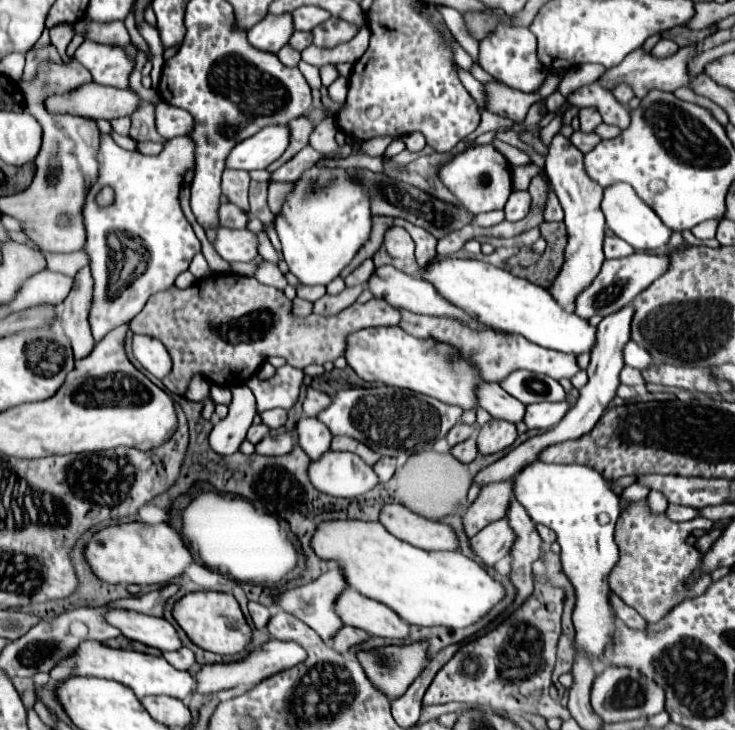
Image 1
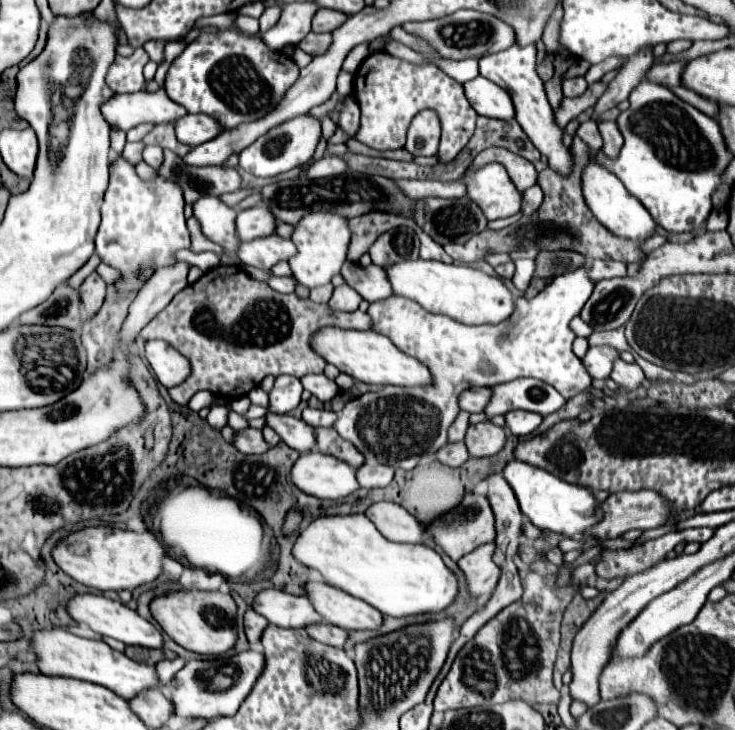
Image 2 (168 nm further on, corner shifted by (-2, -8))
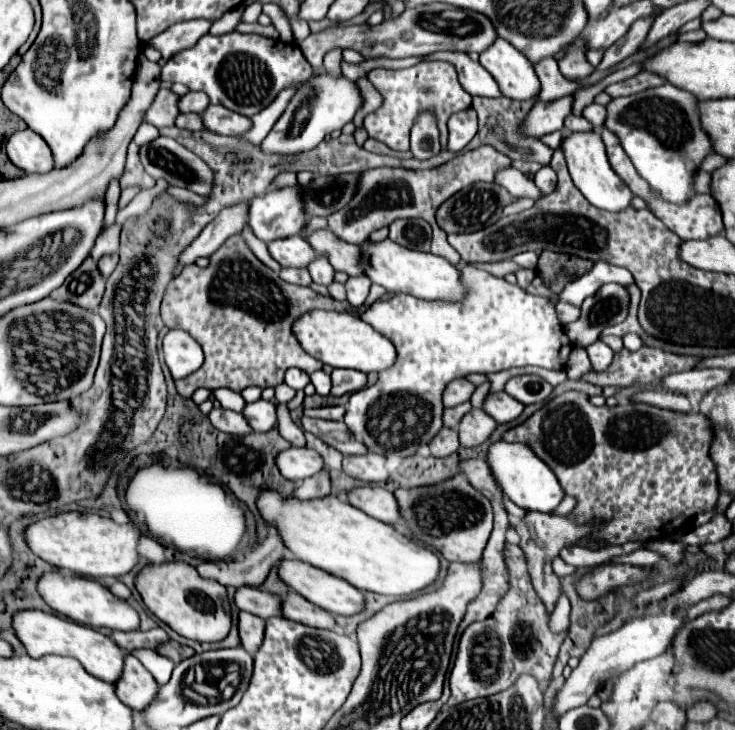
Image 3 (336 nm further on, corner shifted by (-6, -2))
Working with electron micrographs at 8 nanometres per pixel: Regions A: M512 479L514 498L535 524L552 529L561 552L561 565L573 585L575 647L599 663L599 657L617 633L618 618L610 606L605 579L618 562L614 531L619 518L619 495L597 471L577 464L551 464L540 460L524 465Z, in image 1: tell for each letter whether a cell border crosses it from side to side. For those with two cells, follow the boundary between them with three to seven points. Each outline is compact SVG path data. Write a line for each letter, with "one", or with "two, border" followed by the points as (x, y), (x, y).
A: one

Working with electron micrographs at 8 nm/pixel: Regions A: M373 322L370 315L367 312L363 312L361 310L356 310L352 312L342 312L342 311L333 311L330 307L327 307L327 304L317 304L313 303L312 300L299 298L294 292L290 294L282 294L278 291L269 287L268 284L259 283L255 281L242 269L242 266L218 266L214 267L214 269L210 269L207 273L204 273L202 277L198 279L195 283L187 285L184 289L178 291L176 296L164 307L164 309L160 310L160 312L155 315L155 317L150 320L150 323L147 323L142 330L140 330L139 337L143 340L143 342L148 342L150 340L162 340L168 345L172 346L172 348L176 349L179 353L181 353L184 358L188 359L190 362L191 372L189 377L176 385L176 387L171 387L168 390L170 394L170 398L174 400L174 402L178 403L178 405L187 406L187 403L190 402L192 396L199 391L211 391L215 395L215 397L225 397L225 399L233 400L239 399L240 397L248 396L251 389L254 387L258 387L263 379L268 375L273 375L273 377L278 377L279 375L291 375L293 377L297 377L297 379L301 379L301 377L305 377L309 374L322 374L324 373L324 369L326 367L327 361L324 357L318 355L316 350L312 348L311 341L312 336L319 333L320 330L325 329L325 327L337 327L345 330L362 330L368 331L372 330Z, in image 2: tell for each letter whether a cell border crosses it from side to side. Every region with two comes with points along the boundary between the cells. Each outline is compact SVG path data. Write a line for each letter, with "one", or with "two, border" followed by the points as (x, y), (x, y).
A: one

